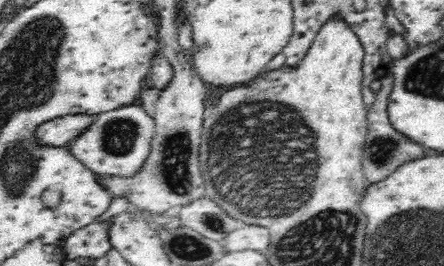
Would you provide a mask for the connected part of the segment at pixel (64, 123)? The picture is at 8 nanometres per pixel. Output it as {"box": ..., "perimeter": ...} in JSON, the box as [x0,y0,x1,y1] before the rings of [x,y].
{"box":[39,114,98,146],"perimeter":[[[66,114],[44,123],[39,128],[39,138],[44,144],[55,144],[56,146],[65,146],[82,136],[98,120],[98,114]]]}

